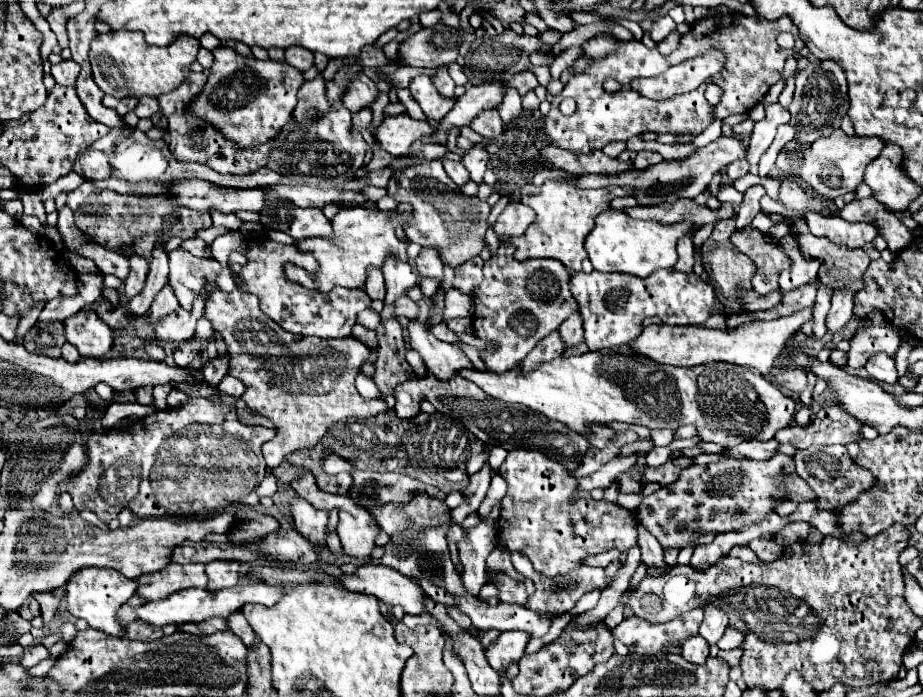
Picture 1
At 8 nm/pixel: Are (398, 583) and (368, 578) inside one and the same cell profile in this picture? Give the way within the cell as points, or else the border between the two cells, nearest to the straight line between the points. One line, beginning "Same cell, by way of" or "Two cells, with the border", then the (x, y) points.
Same cell, by way of (383, 581)

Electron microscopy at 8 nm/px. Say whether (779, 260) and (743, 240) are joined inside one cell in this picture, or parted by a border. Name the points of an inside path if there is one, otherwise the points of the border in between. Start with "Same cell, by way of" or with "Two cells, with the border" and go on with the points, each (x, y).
Same cell, by way of (750, 241)

